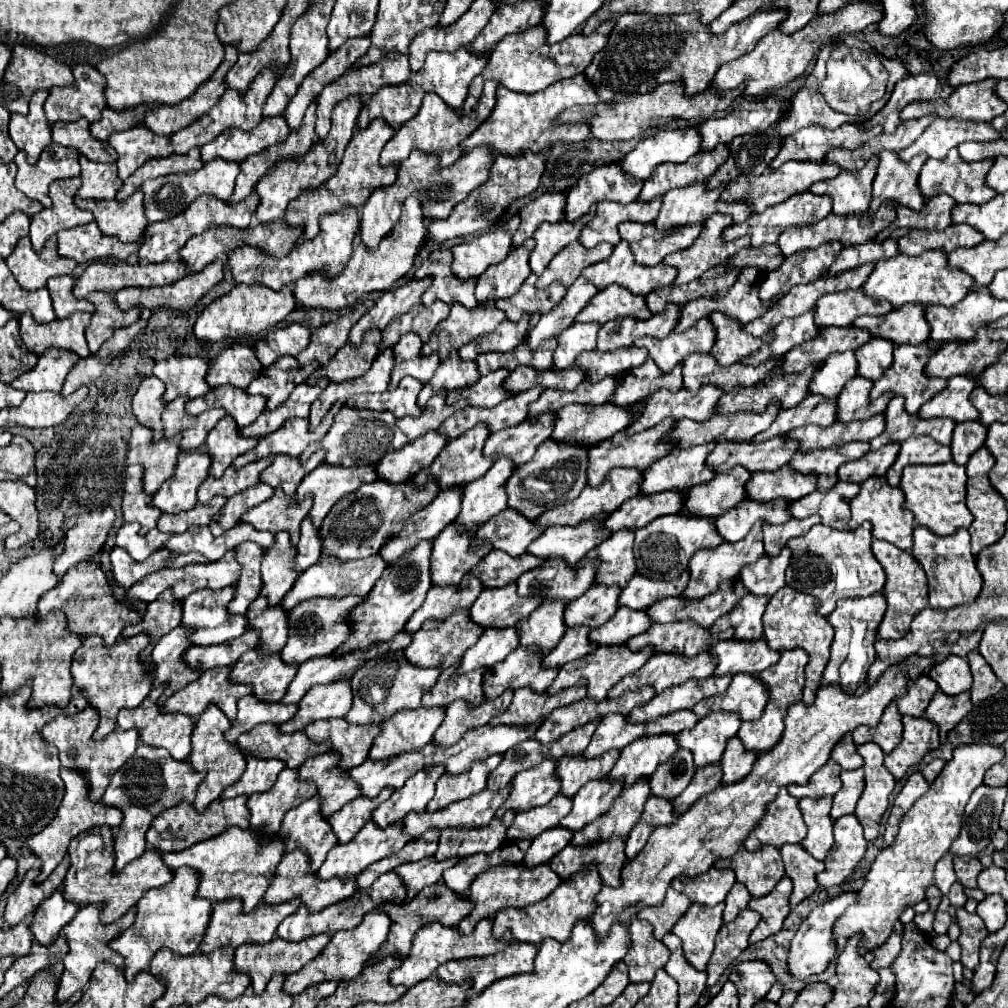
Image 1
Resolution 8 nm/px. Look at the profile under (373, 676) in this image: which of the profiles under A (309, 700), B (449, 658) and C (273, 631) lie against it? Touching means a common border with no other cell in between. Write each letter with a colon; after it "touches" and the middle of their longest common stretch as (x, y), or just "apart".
A: touches (352, 697)
B: touches (418, 665)
C: apart

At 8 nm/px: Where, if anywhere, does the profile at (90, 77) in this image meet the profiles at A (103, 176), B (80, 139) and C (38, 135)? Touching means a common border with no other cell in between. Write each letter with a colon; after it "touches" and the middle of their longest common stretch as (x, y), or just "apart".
A: apart
B: touches (73, 121)
C: touches (44, 109)

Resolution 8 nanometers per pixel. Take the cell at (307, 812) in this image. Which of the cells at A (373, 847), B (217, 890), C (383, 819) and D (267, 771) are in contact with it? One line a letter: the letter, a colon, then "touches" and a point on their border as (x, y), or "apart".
A: touches (326, 857)
B: touches (282, 841)
C: apart
D: apart

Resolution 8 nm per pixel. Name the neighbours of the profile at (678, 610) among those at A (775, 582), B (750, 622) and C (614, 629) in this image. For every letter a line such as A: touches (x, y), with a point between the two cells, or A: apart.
A: touches (742, 583)
B: touches (728, 612)
C: touches (649, 615)

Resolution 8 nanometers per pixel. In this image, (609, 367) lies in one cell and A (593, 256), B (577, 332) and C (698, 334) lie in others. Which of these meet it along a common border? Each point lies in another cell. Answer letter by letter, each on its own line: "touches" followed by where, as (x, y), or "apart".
A: apart
B: touches (582, 351)
C: touches (643, 347)

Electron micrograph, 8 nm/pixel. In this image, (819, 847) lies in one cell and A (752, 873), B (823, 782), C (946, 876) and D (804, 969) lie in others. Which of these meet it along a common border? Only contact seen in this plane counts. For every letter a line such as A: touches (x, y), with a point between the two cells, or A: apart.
A: apart
B: touches (816, 797)
C: apart
D: apart

